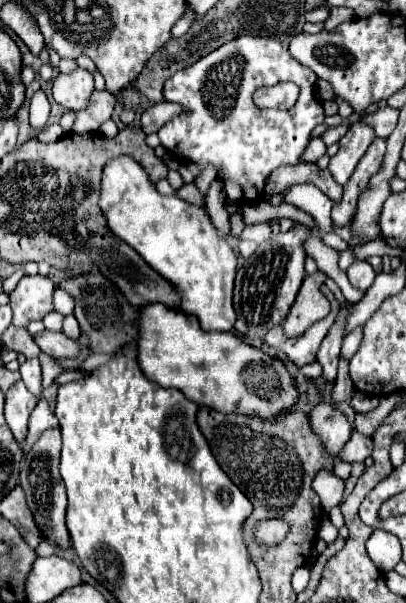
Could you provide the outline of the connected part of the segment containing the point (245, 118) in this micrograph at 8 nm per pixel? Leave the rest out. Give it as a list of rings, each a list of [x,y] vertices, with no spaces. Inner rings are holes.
[[[241,36],[233,42],[223,44],[221,48],[213,50],[193,66],[179,70],[165,82],[165,98],[169,102],[177,102],[185,108],[185,112],[173,120],[169,120],[159,130],[161,146],[173,154],[177,160],[191,162],[199,166],[199,170],[205,170],[207,166],[213,166],[217,172],[217,180],[223,182],[225,194],[229,200],[237,202],[253,202],[261,200],[265,182],[269,174],[279,166],[297,166],[303,162],[303,152],[311,142],[311,132],[317,124],[325,120],[325,112],[321,106],[321,100],[315,92],[317,76],[313,70],[301,66],[289,50],[279,42],[271,38],[259,38],[259,36]],[[277,82],[293,82],[299,86],[299,98],[297,104],[289,110],[261,110],[253,104],[251,94],[259,86],[273,86]]]

